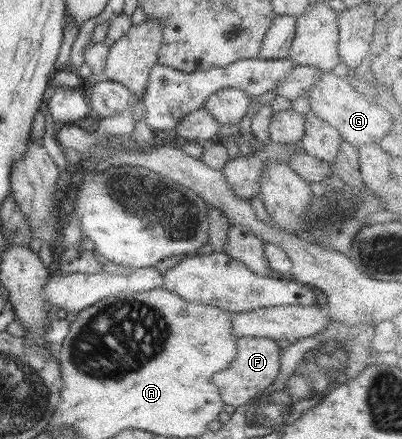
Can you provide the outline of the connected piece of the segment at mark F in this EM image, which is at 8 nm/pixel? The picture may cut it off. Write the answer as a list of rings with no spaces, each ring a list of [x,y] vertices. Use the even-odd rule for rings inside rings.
[[[246,336],[237,338],[237,354],[235,360],[225,370],[214,374],[214,385],[220,389],[222,402],[230,410],[244,406],[254,397],[274,383],[278,371],[281,370],[281,351],[276,340],[264,337]],[[242,341],[242,345],[240,345]]]

